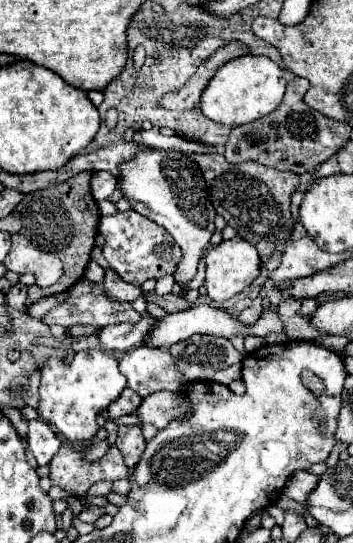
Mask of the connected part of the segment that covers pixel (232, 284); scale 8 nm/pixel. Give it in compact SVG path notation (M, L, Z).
M232 238L232 240L224 240L218 246L214 246L208 256L206 256L206 280L204 286L208 290L208 296L214 302L224 302L232 296L236 296L238 292L242 292L244 288L248 288L254 278L258 278L260 274L260 256L256 252L256 248L250 242L244 242L240 238Z

